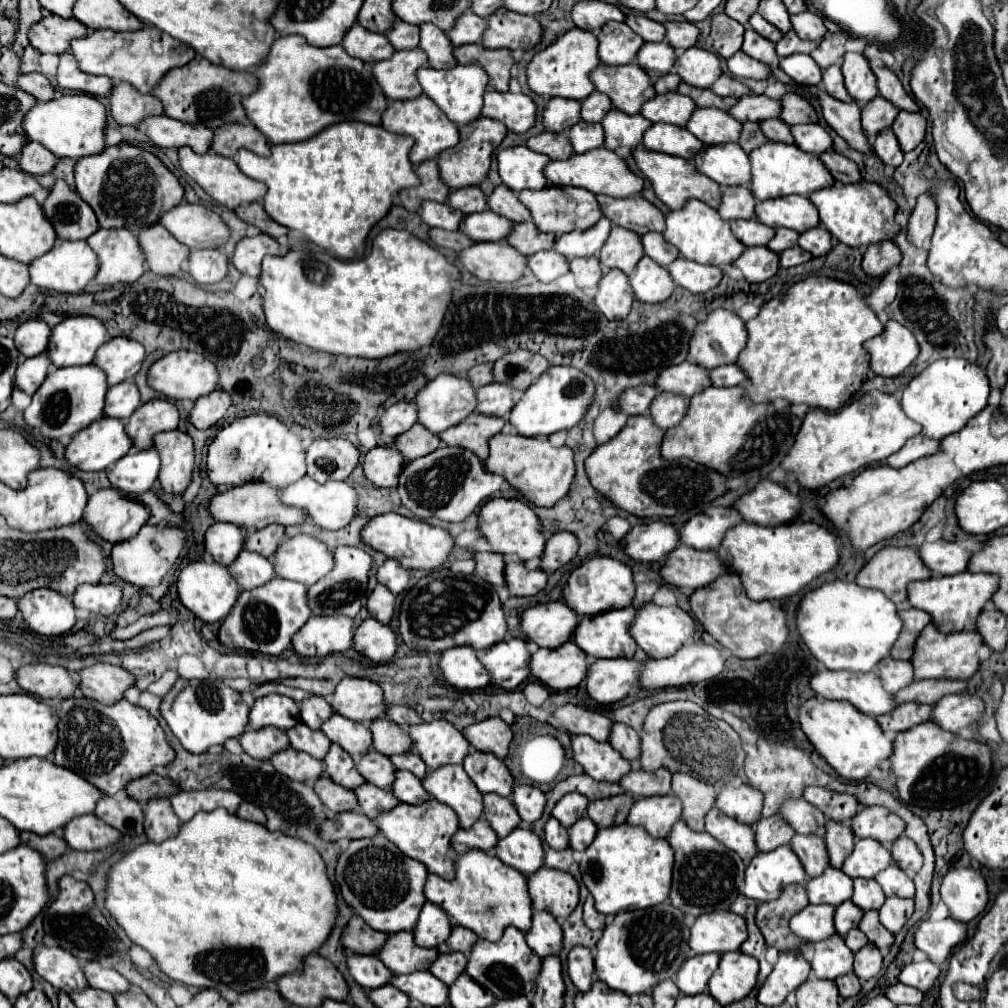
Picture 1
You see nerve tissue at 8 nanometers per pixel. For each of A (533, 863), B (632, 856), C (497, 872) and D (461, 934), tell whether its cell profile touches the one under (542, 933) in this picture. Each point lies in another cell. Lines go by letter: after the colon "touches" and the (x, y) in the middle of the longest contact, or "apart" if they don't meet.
A: apart
B: apart
C: touches (531, 922)
D: apart

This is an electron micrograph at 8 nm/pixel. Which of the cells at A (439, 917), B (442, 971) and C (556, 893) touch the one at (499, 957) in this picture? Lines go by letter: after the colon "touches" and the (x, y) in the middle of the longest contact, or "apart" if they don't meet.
A: apart
B: touches (467, 963)
C: apart

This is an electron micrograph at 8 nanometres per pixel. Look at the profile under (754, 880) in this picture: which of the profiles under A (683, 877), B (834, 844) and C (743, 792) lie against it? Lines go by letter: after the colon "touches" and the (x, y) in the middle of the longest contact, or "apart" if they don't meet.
A: touches (743, 879)
B: apart
C: apart

